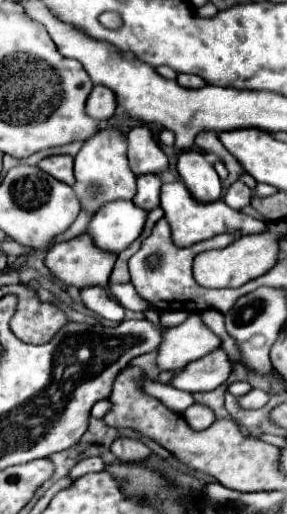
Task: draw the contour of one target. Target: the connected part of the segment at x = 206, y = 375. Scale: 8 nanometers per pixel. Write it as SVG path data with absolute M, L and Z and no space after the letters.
M223 348L213 350L211 354L191 362L185 370L181 370L173 380L171 386L185 390L185 392L209 392L217 386L225 384L233 370L233 364Z

